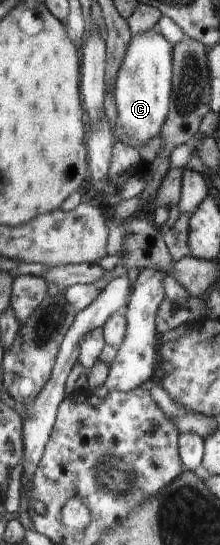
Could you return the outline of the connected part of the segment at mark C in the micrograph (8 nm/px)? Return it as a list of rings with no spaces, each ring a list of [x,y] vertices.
[[[155,28],[131,36],[127,52],[119,68],[113,94],[115,95],[118,123],[131,142],[147,144],[162,132],[163,122],[170,112],[173,91],[173,47]]]

